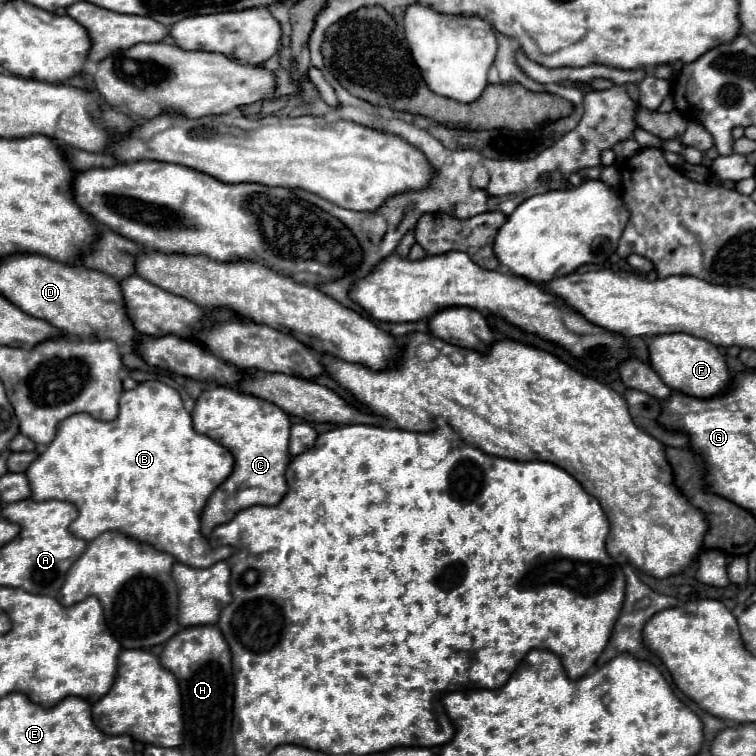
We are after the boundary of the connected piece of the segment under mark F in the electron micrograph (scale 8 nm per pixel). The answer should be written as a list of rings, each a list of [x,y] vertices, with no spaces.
[[[682,332],[656,336],[650,342],[650,360],[652,360],[652,368],[664,380],[664,384],[686,396],[712,398],[712,396],[728,392],[732,388],[732,374],[728,370],[724,356],[718,352],[718,348],[714,344],[710,344],[702,338],[682,334]]]

